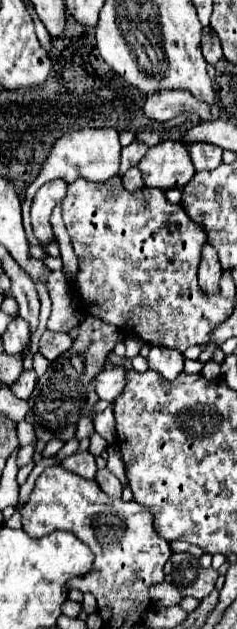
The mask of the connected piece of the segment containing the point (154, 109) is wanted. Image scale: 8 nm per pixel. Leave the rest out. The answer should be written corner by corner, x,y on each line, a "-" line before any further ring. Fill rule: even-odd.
161,91
149,95
143,105
143,115
155,121
169,121
175,115
191,111
201,117
201,121
211,121
211,109
205,101
197,101
187,91

